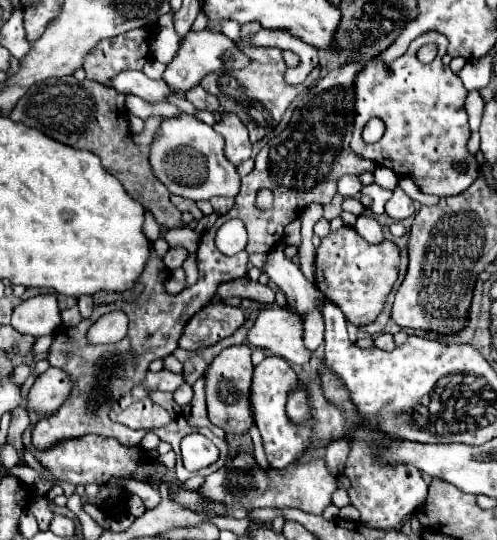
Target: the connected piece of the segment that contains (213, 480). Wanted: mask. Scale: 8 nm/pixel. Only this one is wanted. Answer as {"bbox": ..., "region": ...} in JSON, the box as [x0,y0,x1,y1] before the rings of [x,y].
{"bbox":[199,453,337,515],"region":[[[241,453],[235,459],[227,461],[225,467],[211,473],[203,487],[199,489],[203,497],[225,503],[229,509],[285,509],[285,507],[299,507],[305,513],[321,515],[327,505],[331,505],[331,495],[337,489],[337,479],[327,471],[325,461],[311,461],[305,465],[289,465],[283,471],[269,469],[267,473],[261,471],[255,459],[249,453]]]}

